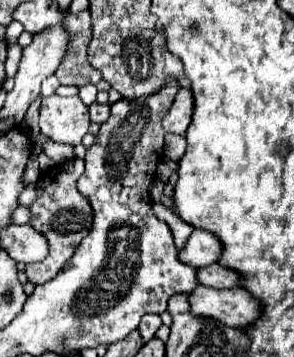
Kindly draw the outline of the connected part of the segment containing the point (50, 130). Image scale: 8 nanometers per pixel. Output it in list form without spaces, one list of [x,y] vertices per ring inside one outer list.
[[[57,94],[43,98],[39,116],[41,134],[49,136],[53,142],[81,144],[81,138],[89,130],[89,112],[79,96],[61,98]]]

